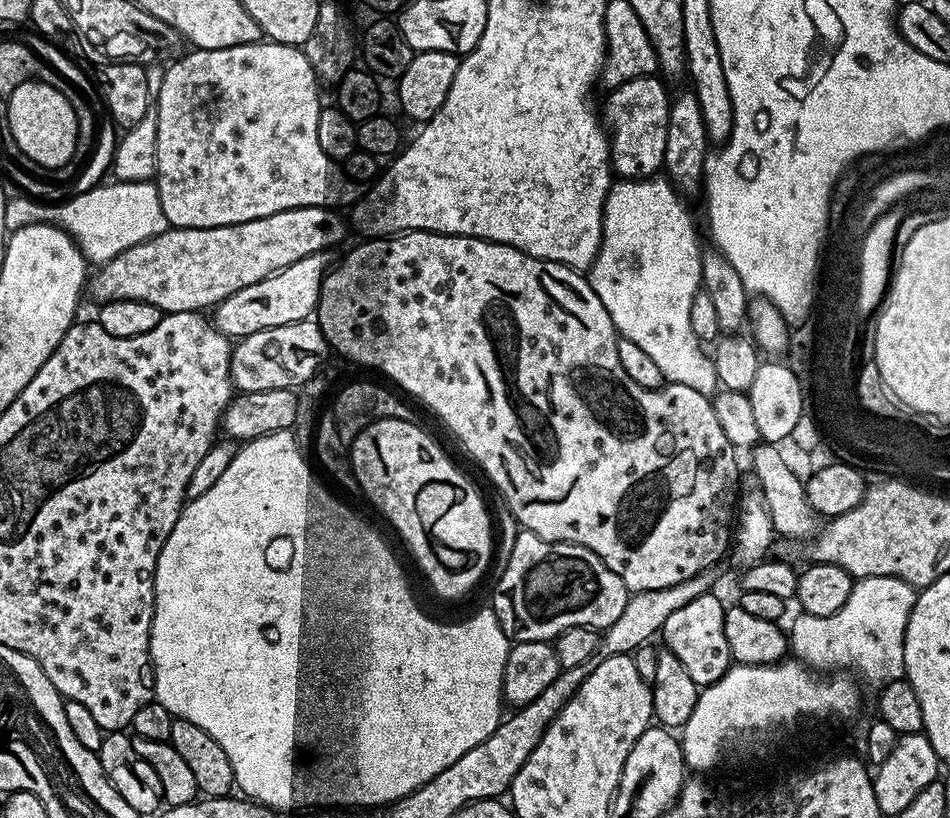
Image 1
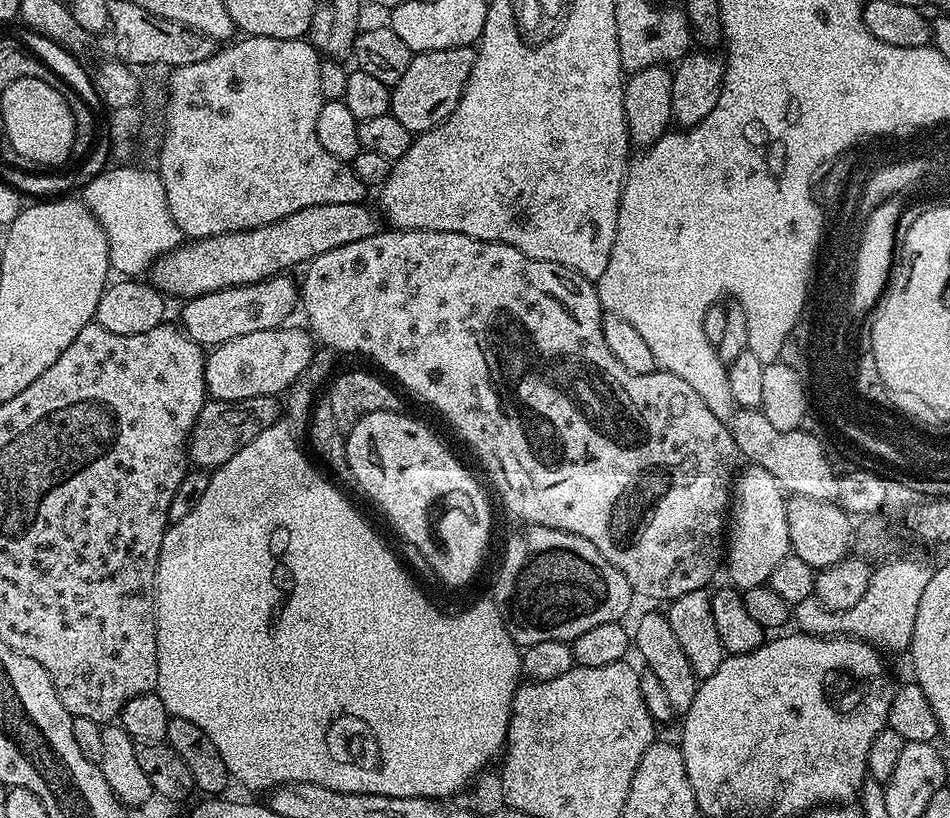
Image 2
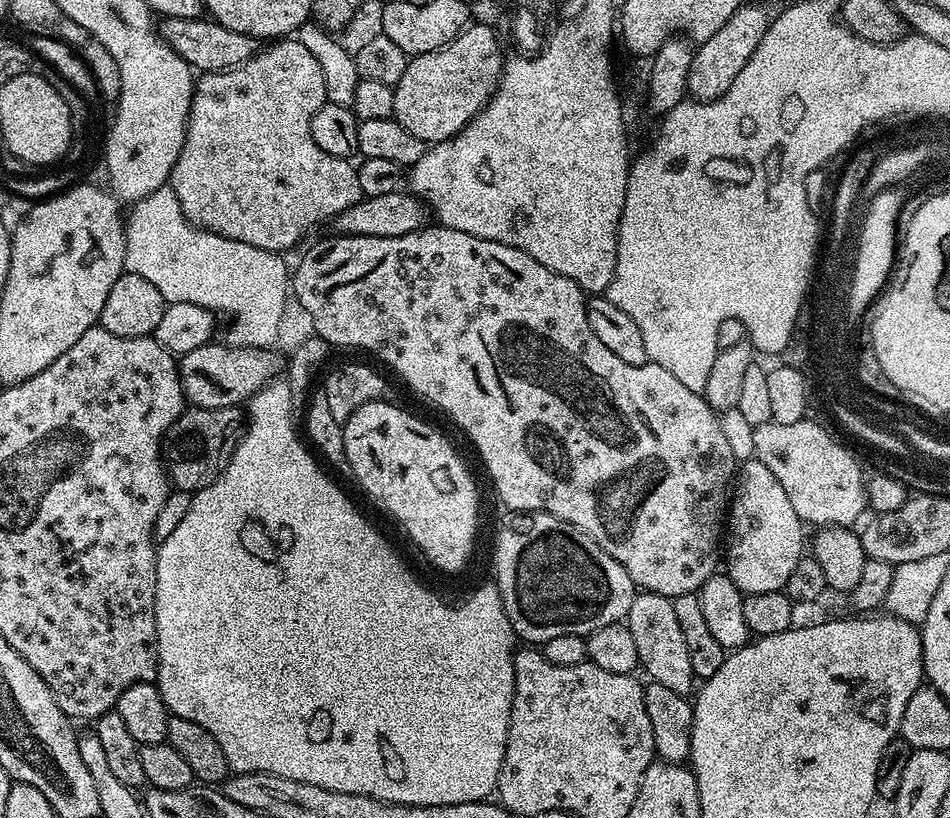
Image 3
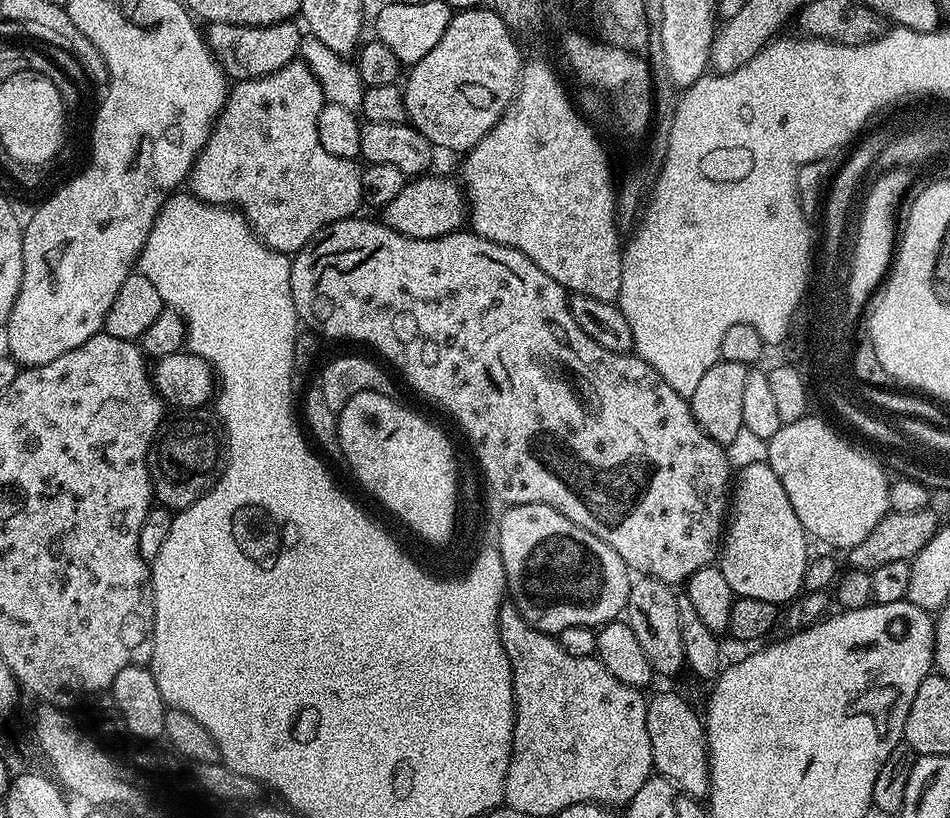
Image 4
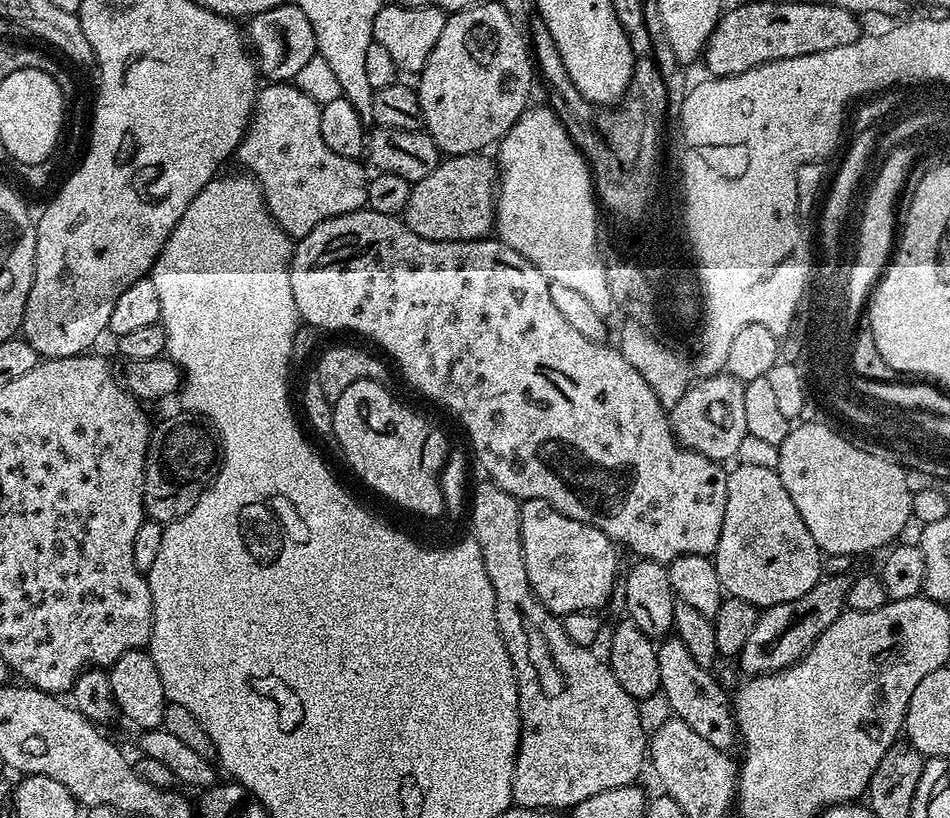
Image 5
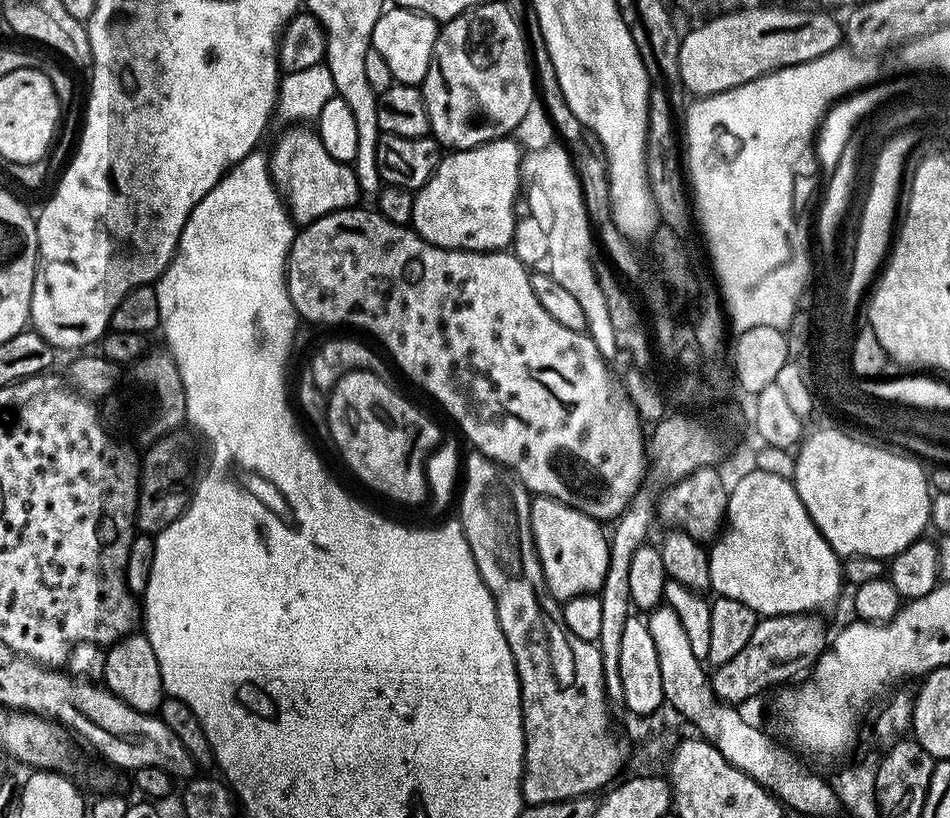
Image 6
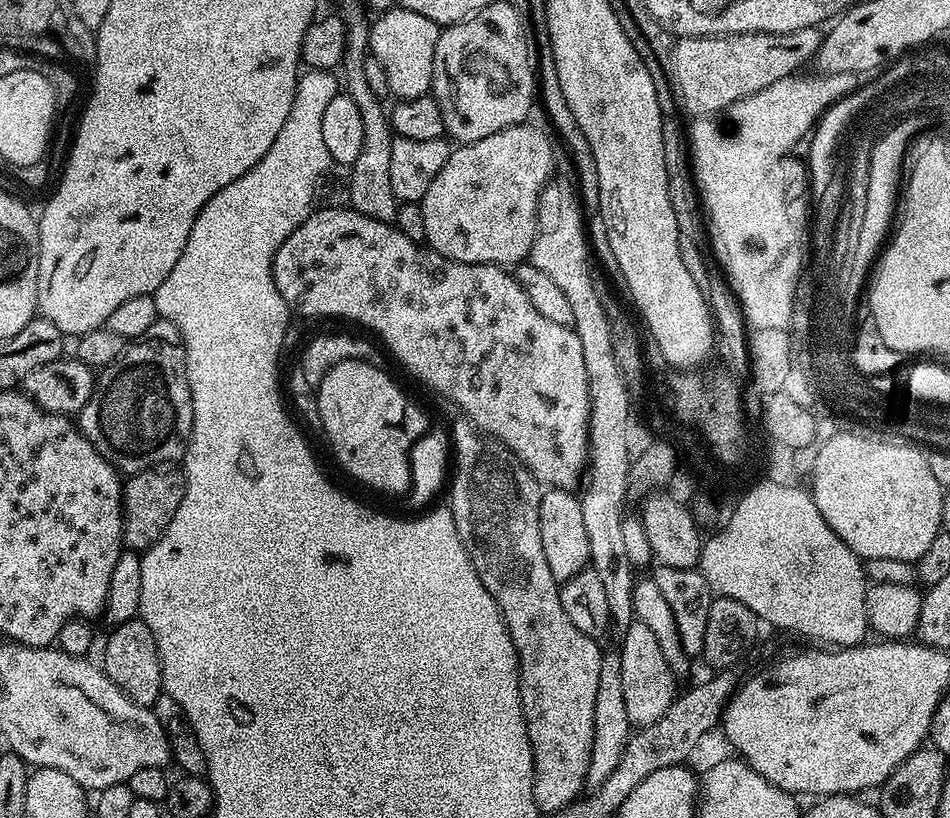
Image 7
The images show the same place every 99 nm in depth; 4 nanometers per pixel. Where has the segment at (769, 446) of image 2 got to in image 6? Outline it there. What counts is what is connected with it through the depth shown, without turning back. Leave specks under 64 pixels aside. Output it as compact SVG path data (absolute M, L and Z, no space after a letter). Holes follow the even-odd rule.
M820 428L811 432L795 449L796 465L791 481L796 485L798 498L802 498L802 506L806 506L806 514L810 514L822 538L830 542L841 558L869 556L887 561L925 535L924 527L929 527L932 518L934 492L930 487L929 473L926 468L924 472L924 464L919 459L888 446L879 448L876 444L867 444L836 428Z

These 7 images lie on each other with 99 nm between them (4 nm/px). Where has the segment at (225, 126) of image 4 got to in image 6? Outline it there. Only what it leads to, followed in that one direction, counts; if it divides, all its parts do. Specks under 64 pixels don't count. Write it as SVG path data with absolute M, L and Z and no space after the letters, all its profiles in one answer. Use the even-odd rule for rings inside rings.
M296 126L284 131L288 132L277 138L276 145L270 151L268 169L272 172L276 189L288 205L288 213L297 225L313 224L326 214L353 207L359 201L356 199L361 199L355 167L338 162L338 158L330 158L316 131L308 126Z

